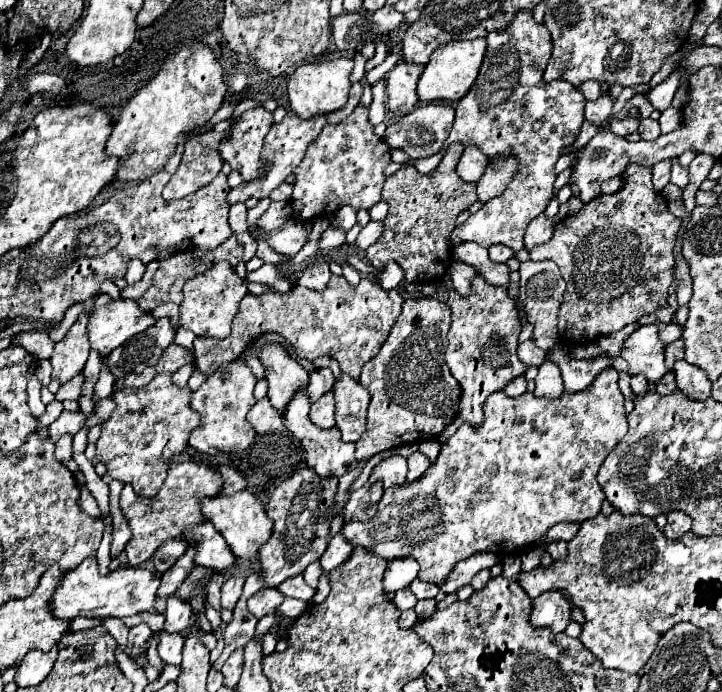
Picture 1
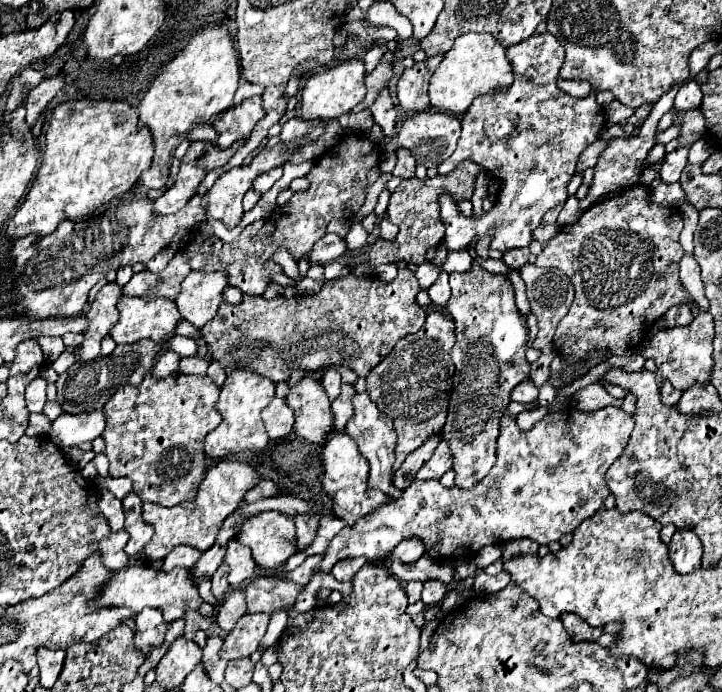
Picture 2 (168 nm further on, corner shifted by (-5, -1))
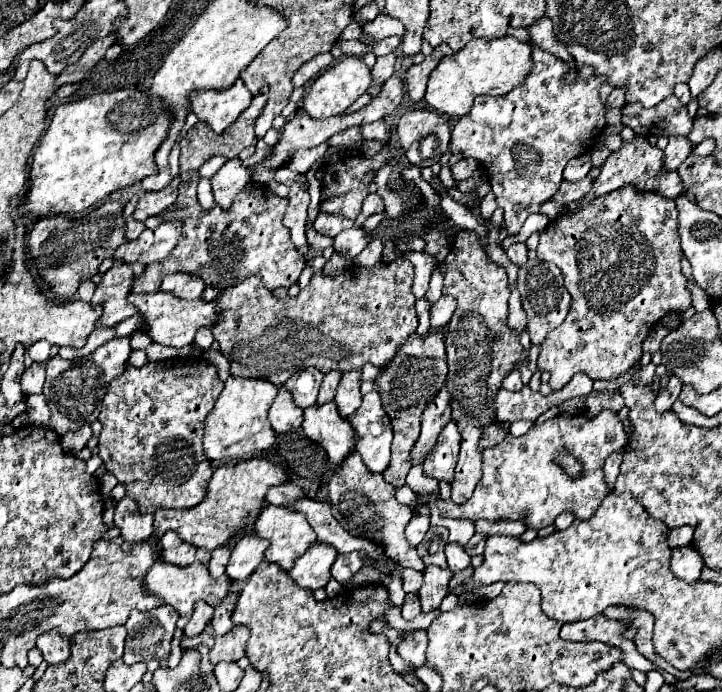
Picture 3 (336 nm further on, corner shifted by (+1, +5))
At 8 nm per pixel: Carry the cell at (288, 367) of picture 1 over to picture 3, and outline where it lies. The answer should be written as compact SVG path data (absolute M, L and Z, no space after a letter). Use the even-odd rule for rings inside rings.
M335 402L323 404L323 406L309 406L303 416L303 430L305 434L319 442L333 464L341 466L351 452L355 452L357 436L353 432L353 426L337 412Z

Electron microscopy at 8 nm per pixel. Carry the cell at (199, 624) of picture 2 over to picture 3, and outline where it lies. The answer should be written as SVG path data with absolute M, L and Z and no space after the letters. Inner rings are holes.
M207 602L195 604L195 612L193 612L193 616L191 616L191 620L187 622L187 626L185 626L183 632L185 632L187 636L199 636L199 634L205 630L207 622L211 620L211 612L213 612L213 608L211 608Z

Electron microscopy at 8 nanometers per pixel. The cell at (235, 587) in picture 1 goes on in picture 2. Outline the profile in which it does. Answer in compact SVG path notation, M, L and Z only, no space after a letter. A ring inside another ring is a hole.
M233 590L225 596L223 604L219 606L219 612L217 612L217 624L229 632L233 630L233 626L237 624L237 620L245 614L247 610L247 602L245 602L245 592L243 590Z

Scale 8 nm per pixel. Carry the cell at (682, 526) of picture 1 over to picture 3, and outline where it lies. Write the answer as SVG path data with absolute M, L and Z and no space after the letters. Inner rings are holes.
M673 548L673 558L671 558L671 570L677 578L685 580L687 584L693 584L699 580L699 574L703 570L703 558L691 548Z

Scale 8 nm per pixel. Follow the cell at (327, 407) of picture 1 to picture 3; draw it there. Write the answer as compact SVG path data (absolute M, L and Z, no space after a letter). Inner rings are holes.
M361 368L343 374L335 396L335 404L341 416L351 416L361 406L363 396L359 386L361 386Z

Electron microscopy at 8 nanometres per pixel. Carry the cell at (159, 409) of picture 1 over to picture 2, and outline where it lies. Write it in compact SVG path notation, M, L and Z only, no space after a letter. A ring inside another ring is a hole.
M151 374L145 376L141 386L121 386L105 404L107 428L101 434L105 440L105 454L109 458L109 476L127 476L133 480L133 492L143 502L155 502L161 506L175 506L185 498L193 498L197 482L205 474L205 452L203 438L215 430L221 422L221 414L215 410L219 386L207 376L185 376L171 374L169 378L155 380Z

